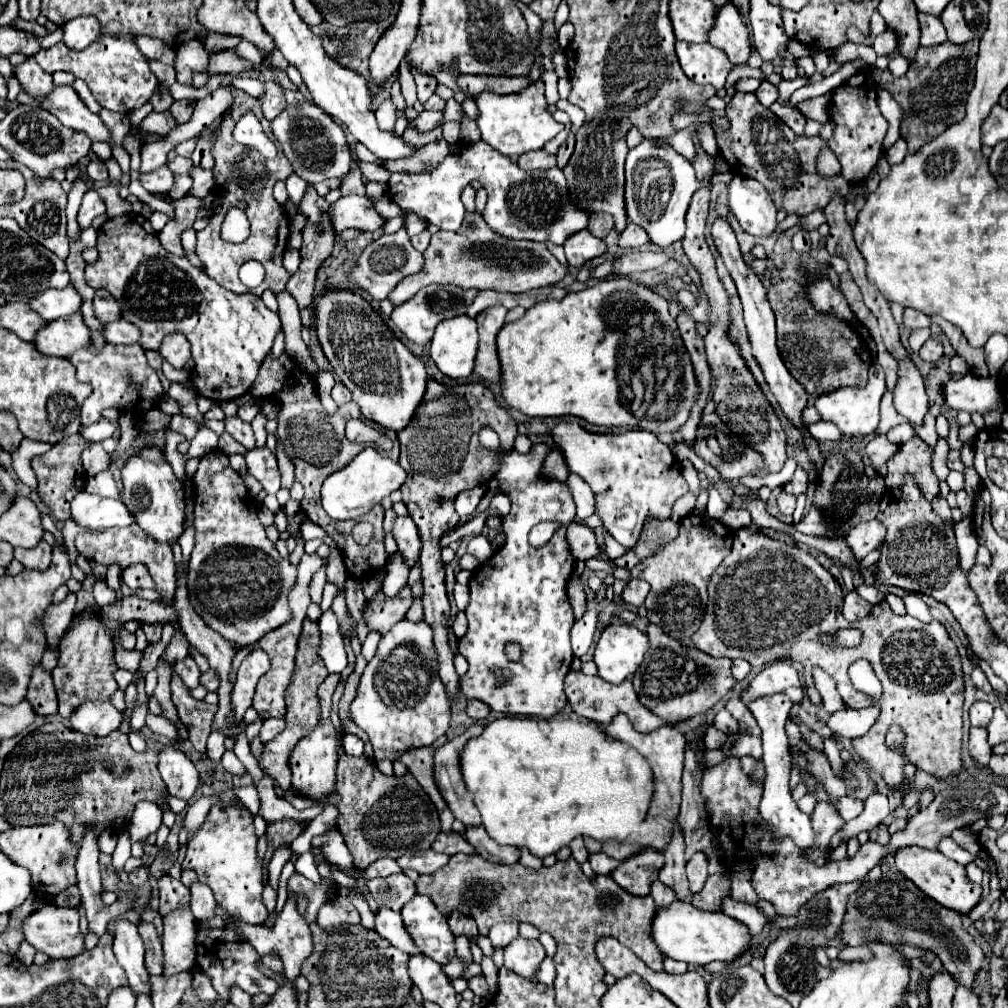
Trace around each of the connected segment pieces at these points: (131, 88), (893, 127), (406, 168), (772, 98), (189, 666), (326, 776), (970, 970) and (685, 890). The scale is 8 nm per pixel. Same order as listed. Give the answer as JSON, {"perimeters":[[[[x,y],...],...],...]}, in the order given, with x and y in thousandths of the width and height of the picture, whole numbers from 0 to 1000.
{"perimeters":[[[[100,34],[82,52],[74,52],[66,48],[63,42],[59,42],[49,50],[39,50],[35,54],[35,60],[49,73],[63,69],[63,71],[70,71],[74,77],[80,77],[102,107],[118,113],[130,113],[132,109],[140,107],[158,85],[156,75],[150,71],[146,58],[136,48],[134,36],[130,34],[114,34],[114,36]]],[[[872,89],[870,91],[870,103],[872,108],[877,116],[880,116],[881,119],[881,129],[878,136],[878,149],[892,139],[893,133],[893,121],[894,116],[896,115],[896,109],[892,103],[888,103],[885,95],[882,95],[880,91]]],[[[441,139],[438,141],[430,141],[420,145],[414,153],[400,157],[400,159],[384,159],[382,167],[386,171],[420,171],[426,167],[436,165],[436,161],[439,161],[439,157],[445,153],[445,143]]],[[[761,79],[755,81],[755,85],[753,85],[753,89],[751,89],[749,93],[751,93],[753,101],[755,101],[757,105],[761,105],[761,107],[763,107],[767,101],[771,101],[771,97],[773,97],[771,87],[769,87],[765,81],[761,81]]],[[[186,651],[180,657],[174,657],[172,659],[172,667],[182,675],[182,679],[186,683],[195,683],[197,681],[199,667],[197,667],[197,663],[195,663],[195,659],[193,659],[193,655],[189,651]]],[[[326,669],[320,675],[320,679],[316,681],[316,696],[322,696],[322,714],[316,716],[313,720],[313,724],[309,724],[305,730],[301,730],[289,748],[291,782],[311,794],[322,794],[332,782],[332,760],[334,760],[334,752],[336,752],[336,746],[334,746],[336,744],[336,726],[326,712],[326,704],[328,704],[328,690],[332,687],[332,681],[336,679],[336,673],[338,673],[336,669]]],[[[878,865],[870,873],[860,873],[850,885],[842,889],[832,931],[838,938],[850,938],[858,929],[866,929],[878,935],[896,935],[914,938],[928,944],[947,974],[963,980],[971,958],[977,948],[967,937],[965,929],[955,921],[955,909],[951,905],[936,901],[920,887],[916,887],[904,873],[892,865]]],[[[670,817],[668,833],[662,839],[660,859],[654,865],[654,873],[670,883],[672,893],[684,893],[686,891],[684,877],[682,877],[682,867],[680,867],[680,847],[678,847],[678,841],[680,841],[680,837],[678,837],[678,829],[674,825],[674,817]]]]}

